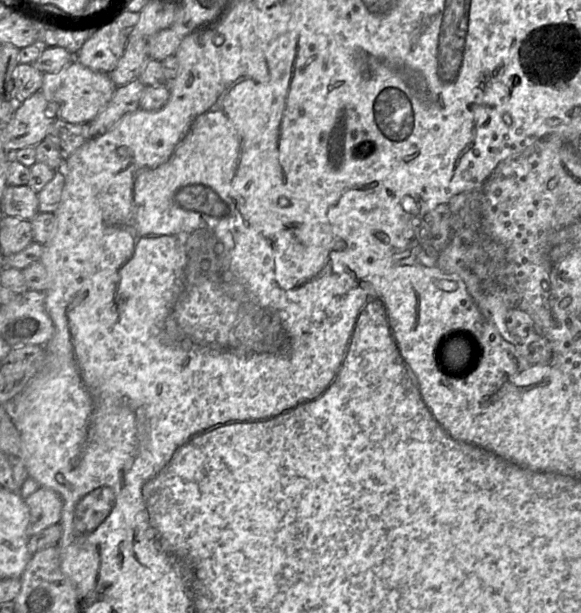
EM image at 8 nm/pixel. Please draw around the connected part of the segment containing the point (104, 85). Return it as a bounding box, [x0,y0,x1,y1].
[40,59,116,124]

